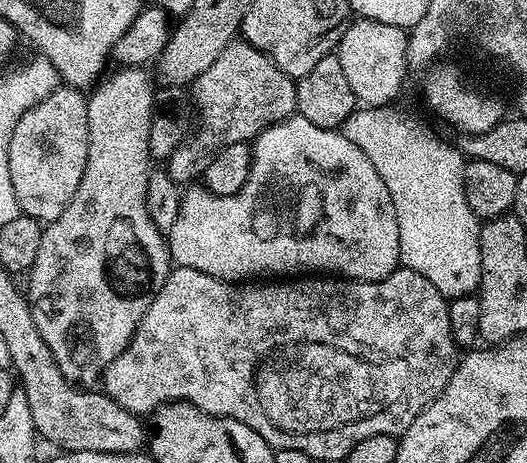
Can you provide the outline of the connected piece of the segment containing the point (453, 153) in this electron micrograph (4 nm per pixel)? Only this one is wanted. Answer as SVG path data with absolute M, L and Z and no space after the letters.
M359 107L344 119L341 132L369 158L369 163L377 167L377 175L385 179L389 195L393 199L393 211L397 215L399 228L399 260L402 268L417 271L425 275L437 291L445 298L470 297L478 290L481 279L481 243L479 242L480 218L469 217L419 217L427 207L433 207L439 197L445 201L457 201L457 189L465 193L465 158L454 144L442 141L427 125L422 125L415 117L407 113L398 113L395 107Z

